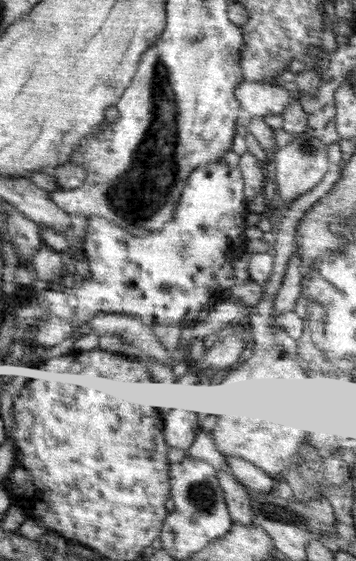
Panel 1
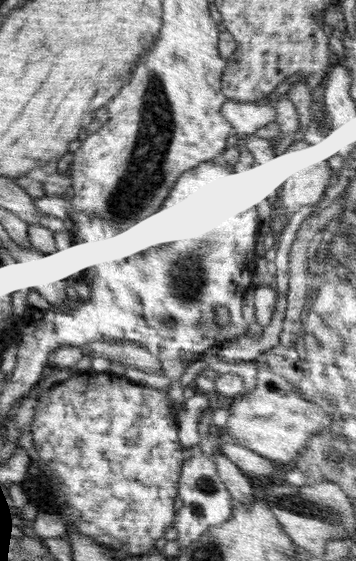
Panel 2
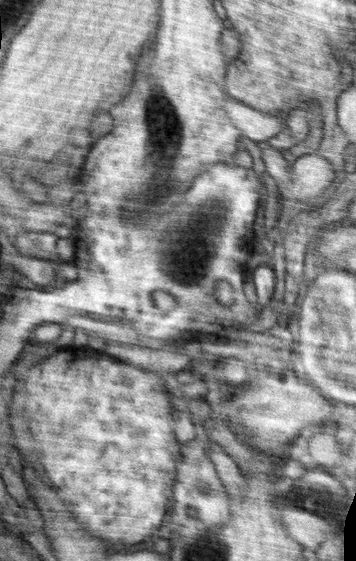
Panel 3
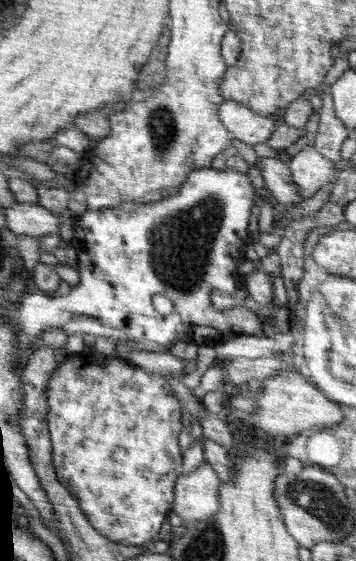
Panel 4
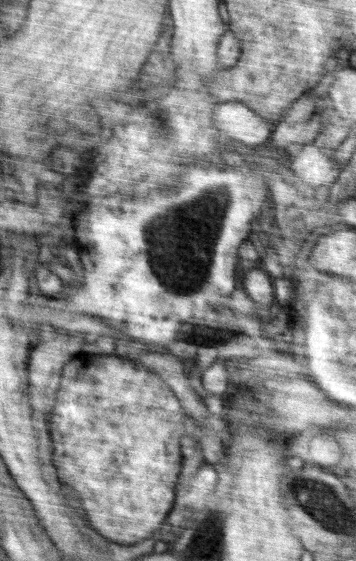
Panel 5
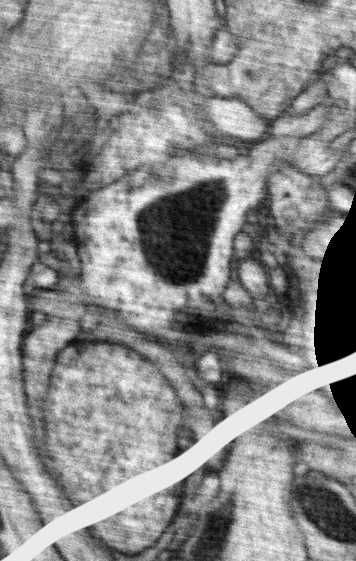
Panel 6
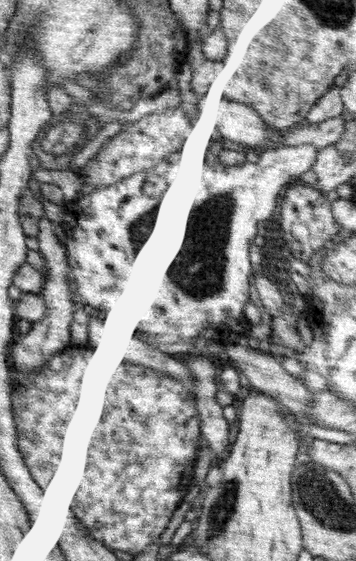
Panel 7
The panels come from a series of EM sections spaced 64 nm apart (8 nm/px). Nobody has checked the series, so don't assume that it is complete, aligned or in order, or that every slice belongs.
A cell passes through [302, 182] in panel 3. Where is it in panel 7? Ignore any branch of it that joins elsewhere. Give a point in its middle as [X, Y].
[333, 171]

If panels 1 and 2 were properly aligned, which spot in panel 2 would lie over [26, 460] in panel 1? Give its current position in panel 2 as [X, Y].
[35, 467]

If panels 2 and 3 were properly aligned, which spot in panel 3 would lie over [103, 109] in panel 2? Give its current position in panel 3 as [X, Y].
[110, 114]

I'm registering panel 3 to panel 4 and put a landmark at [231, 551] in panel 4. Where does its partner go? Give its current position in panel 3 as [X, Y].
[234, 553]

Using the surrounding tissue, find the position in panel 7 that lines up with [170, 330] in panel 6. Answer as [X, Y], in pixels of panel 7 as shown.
[191, 346]

